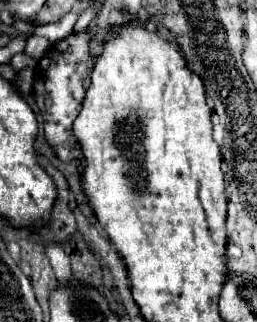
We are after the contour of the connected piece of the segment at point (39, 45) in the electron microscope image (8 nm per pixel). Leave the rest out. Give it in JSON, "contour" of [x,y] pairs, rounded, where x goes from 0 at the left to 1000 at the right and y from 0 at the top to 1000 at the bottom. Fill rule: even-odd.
{"contour":[[[117,112],[109,124],[101,124],[101,149],[93,149],[93,168],[109,168],[109,174],[125,174],[125,186],[156,186],[163,180],[163,168],[179,161],[195,149],[195,130],[179,124],[179,118],[148,118],[148,112]]]}

